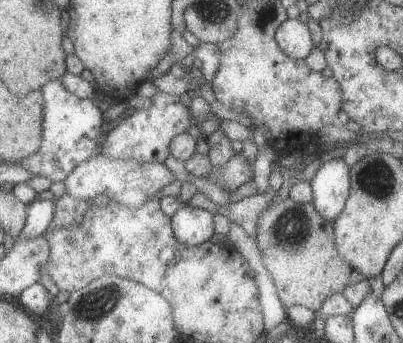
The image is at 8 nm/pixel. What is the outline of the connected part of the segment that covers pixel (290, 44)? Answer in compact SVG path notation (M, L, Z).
M288 18L276 30L276 42L286 56L294 60L308 58L310 51L315 47L308 25L300 18Z

